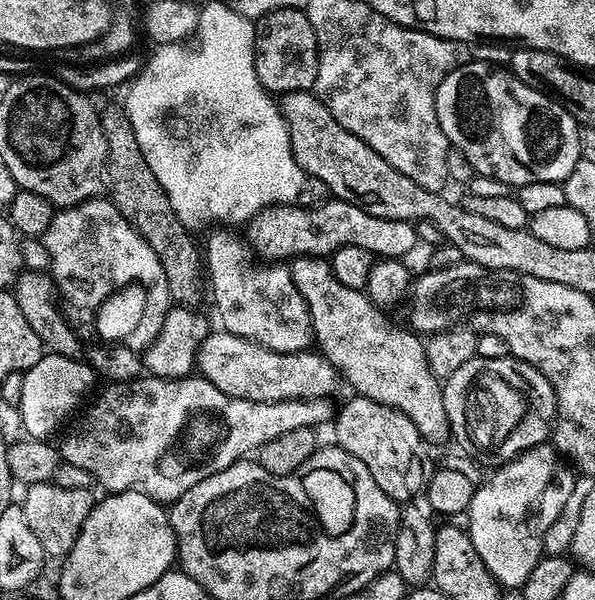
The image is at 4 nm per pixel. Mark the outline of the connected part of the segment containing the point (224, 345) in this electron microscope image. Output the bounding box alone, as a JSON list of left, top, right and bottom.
[195,328,338,402]

